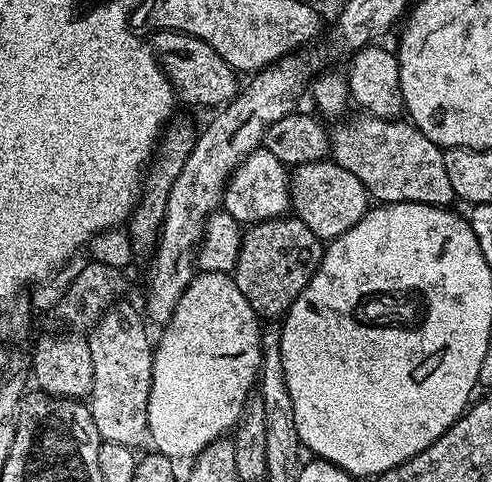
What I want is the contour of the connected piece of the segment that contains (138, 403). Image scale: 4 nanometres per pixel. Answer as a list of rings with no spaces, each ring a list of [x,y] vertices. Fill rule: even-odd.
[[[116,303],[90,330],[93,355],[93,387],[89,408],[103,441],[139,447],[148,440],[147,408],[153,371],[153,341],[147,338],[148,322],[131,305]]]

